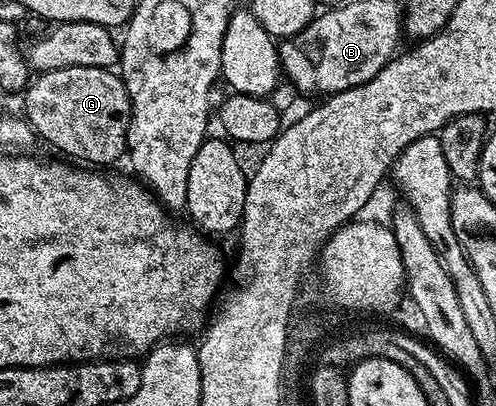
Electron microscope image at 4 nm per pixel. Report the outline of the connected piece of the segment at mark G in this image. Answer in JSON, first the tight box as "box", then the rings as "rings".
{"box":[24,67,130,165],"rings":[[[95,67],[43,71],[27,86],[24,98],[24,118],[33,127],[35,136],[41,142],[43,139],[51,143],[56,150],[71,155],[66,156],[71,160],[102,165],[98,163],[114,163],[126,155],[130,94],[126,92],[121,74]]]}

